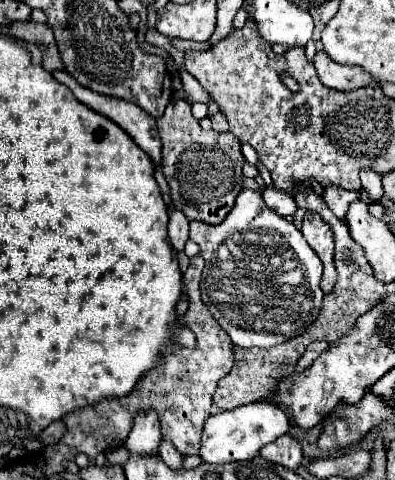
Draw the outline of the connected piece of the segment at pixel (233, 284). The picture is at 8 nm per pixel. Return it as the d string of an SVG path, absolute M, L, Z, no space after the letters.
M243 188L235 200L235 206L221 224L209 226L203 222L191 222L189 230L189 238L201 248L199 254L205 260L201 276L201 300L221 328L241 348L271 348L303 334L317 318L323 304L323 292L319 288L323 264L319 256L311 250L293 222L287 222L263 204L265 202L259 190Z

